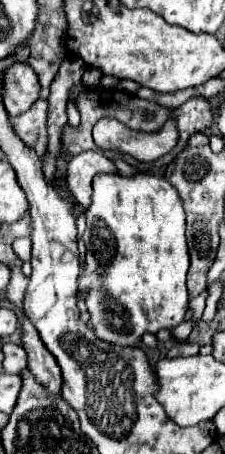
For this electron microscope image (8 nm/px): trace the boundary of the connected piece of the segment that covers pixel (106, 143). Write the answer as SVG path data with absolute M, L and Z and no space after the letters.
M170 116L156 134L131 130L116 119L102 118L94 126L94 142L102 150L118 150L140 162L154 162L174 150L178 142L176 118Z

